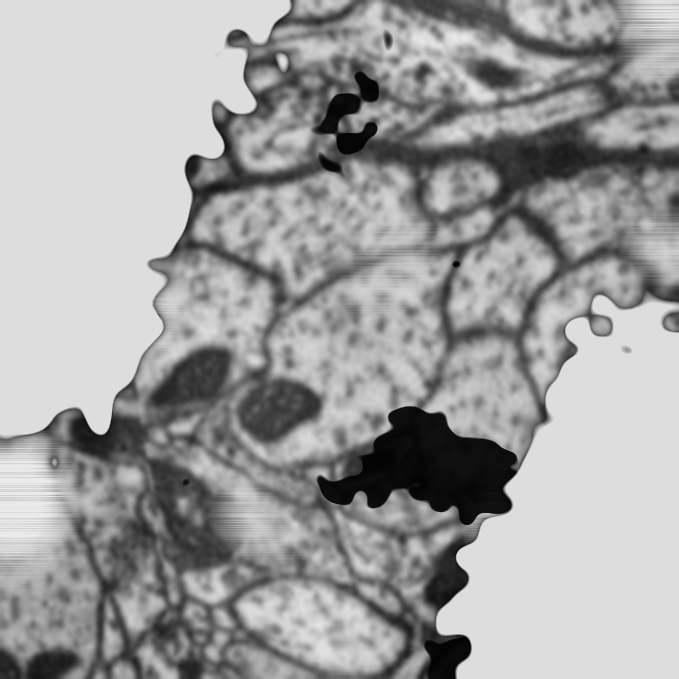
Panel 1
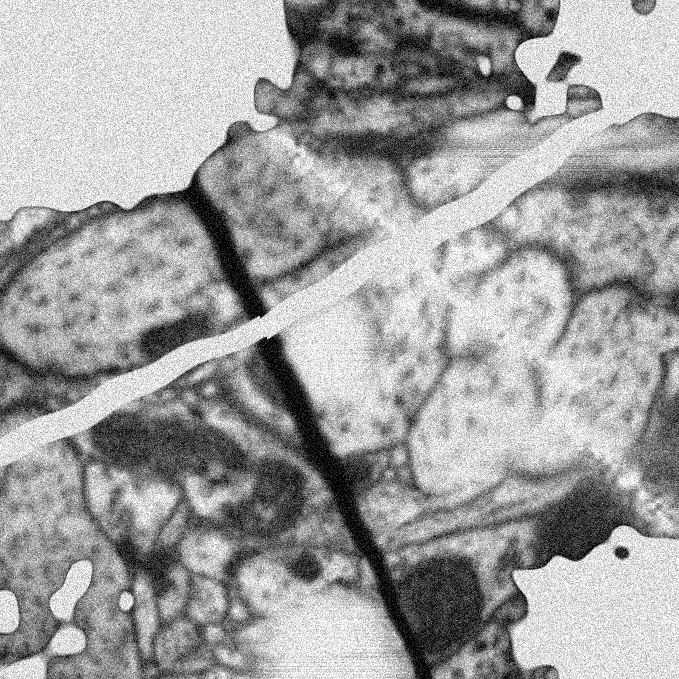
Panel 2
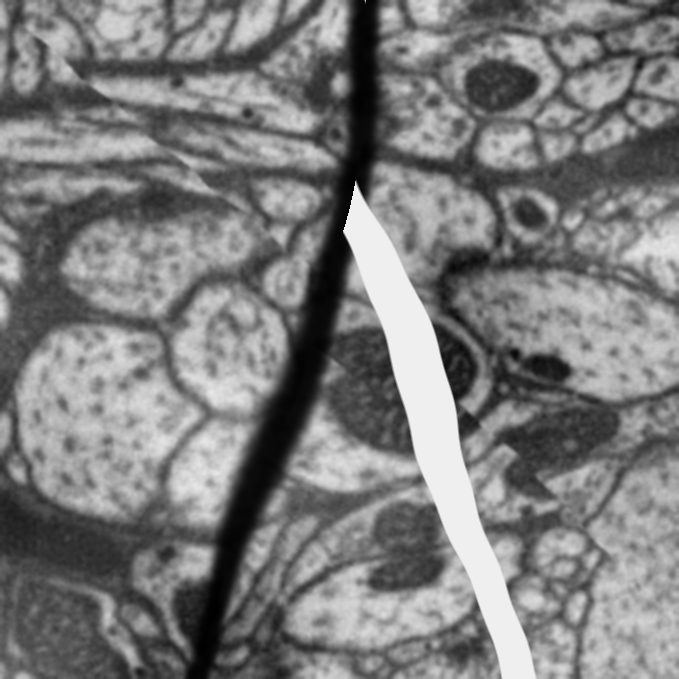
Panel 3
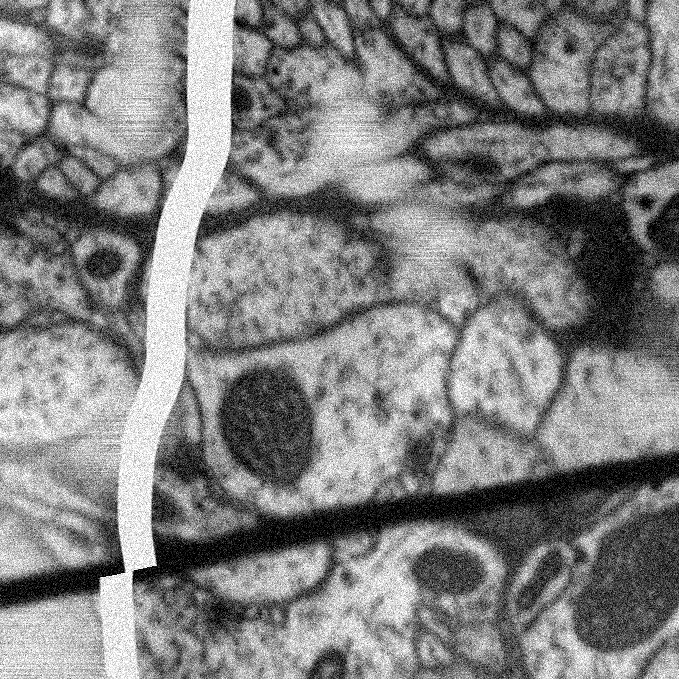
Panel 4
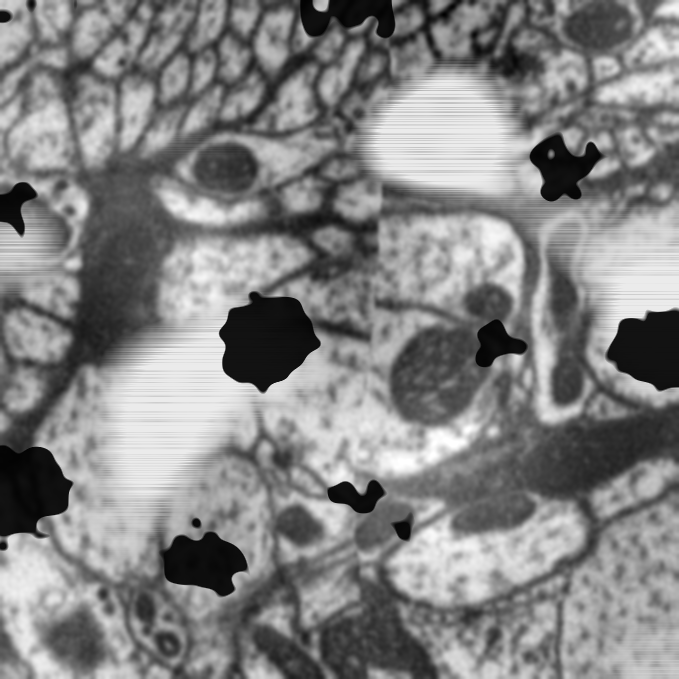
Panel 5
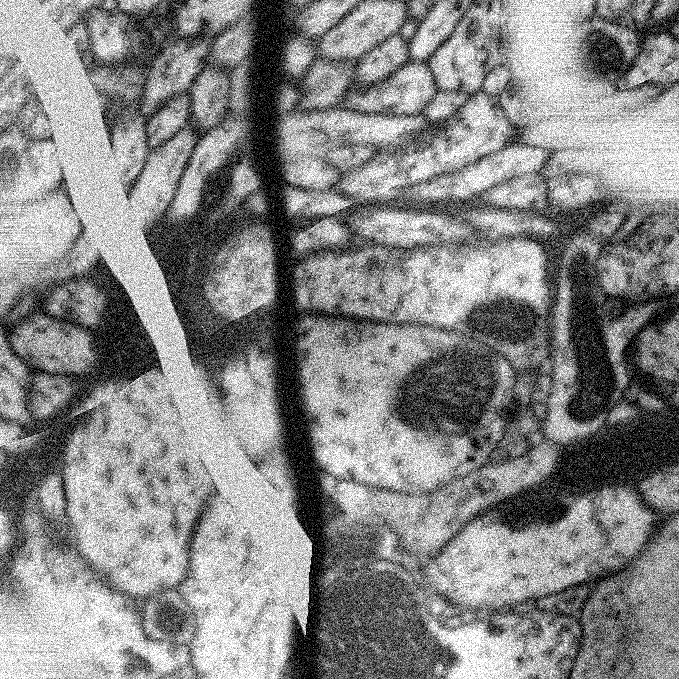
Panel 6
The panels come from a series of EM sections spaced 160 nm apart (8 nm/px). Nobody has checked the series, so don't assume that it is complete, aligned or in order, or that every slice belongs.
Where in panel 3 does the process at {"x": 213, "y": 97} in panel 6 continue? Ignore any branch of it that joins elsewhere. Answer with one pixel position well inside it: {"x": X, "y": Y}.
{"x": 190, "y": 6}

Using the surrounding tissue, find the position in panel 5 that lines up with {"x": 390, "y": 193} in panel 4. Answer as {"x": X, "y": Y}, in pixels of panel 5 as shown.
{"x": 306, "y": 200}

